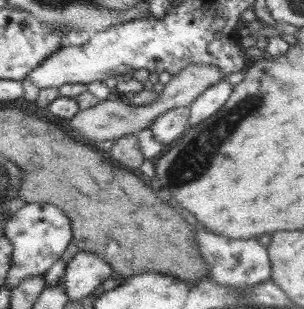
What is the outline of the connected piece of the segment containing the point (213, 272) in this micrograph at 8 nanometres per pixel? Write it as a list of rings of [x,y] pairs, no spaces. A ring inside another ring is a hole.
[[[204,228],[194,230],[194,235],[196,235],[200,254],[210,267],[210,279],[218,285],[232,288],[234,291],[242,291],[271,279],[272,264],[267,248],[260,244],[258,238],[228,240],[224,236],[216,236],[216,233],[208,232]]]

